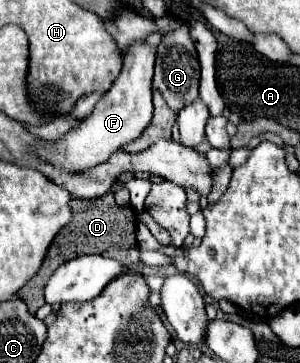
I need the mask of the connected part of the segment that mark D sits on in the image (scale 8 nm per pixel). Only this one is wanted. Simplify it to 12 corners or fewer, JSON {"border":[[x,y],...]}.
{"border":[[71,199],[37,275],[17,291],[35,313],[49,275],[79,255],[137,245],[137,213],[101,199]]}

